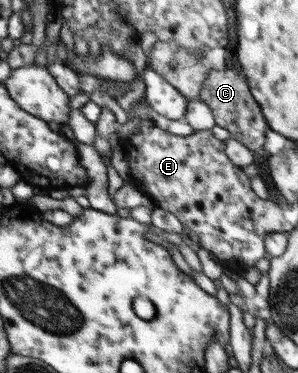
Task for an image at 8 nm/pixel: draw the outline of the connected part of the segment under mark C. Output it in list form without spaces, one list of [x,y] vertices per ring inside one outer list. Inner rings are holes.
[[[228,65],[222,70],[210,69],[198,99],[210,108],[218,127],[226,129],[232,138],[242,142],[252,152],[260,151],[264,143],[264,131],[268,128],[267,123],[249,92],[245,78],[238,74],[238,70]]]

